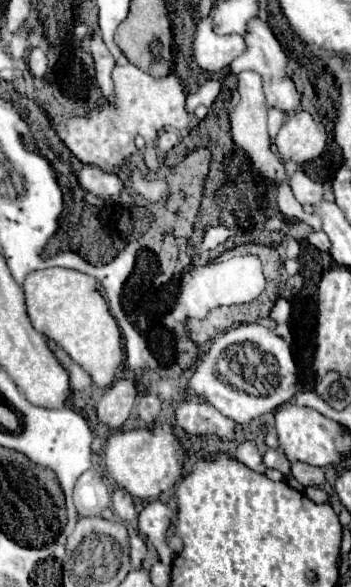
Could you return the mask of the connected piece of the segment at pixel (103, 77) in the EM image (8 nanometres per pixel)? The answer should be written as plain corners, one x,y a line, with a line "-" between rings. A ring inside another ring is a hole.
99,31
93,33
93,39
89,43
89,49
91,49
91,55
95,59
95,77
97,77
97,85
103,93
103,97
107,101
111,101
113,97
113,79
111,79
111,71
115,67
115,59
113,55
109,53
109,49
105,47

